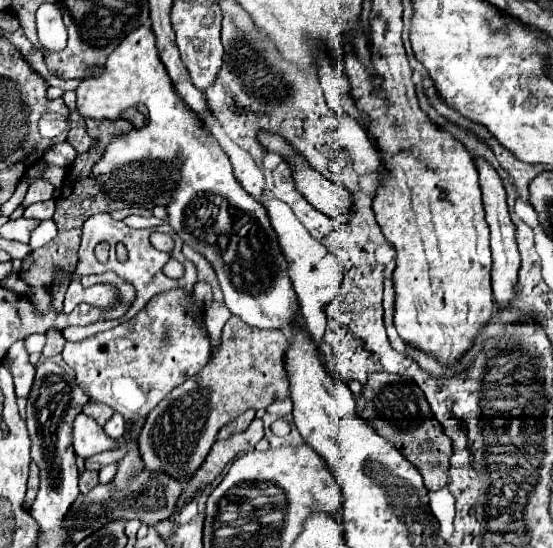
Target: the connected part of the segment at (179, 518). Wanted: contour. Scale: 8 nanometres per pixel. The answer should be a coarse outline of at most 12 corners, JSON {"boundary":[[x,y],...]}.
{"boundary":[[197,497],[187,502],[174,517],[175,527],[198,514]]}

